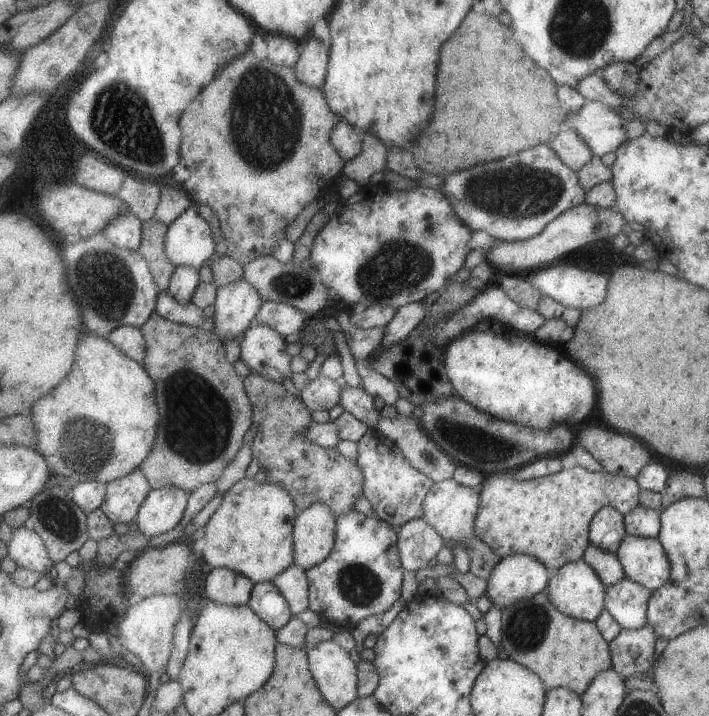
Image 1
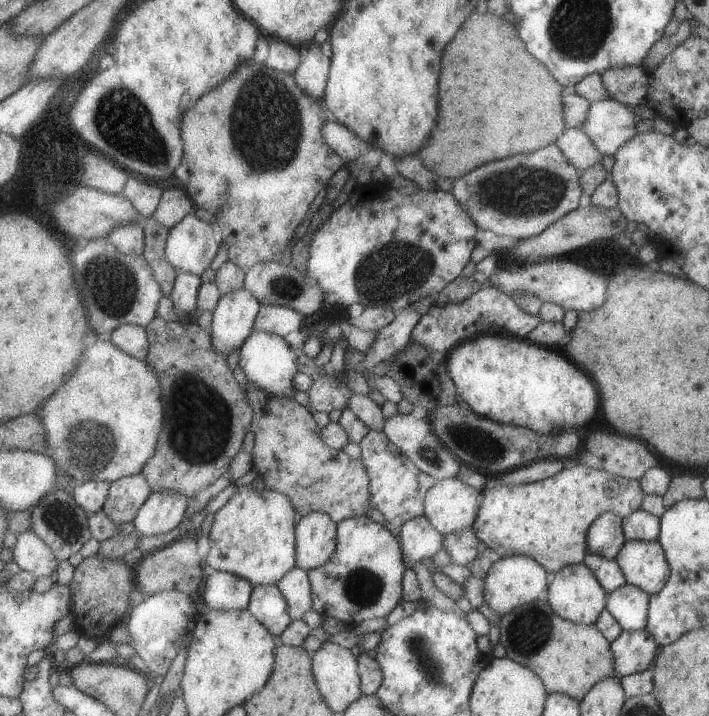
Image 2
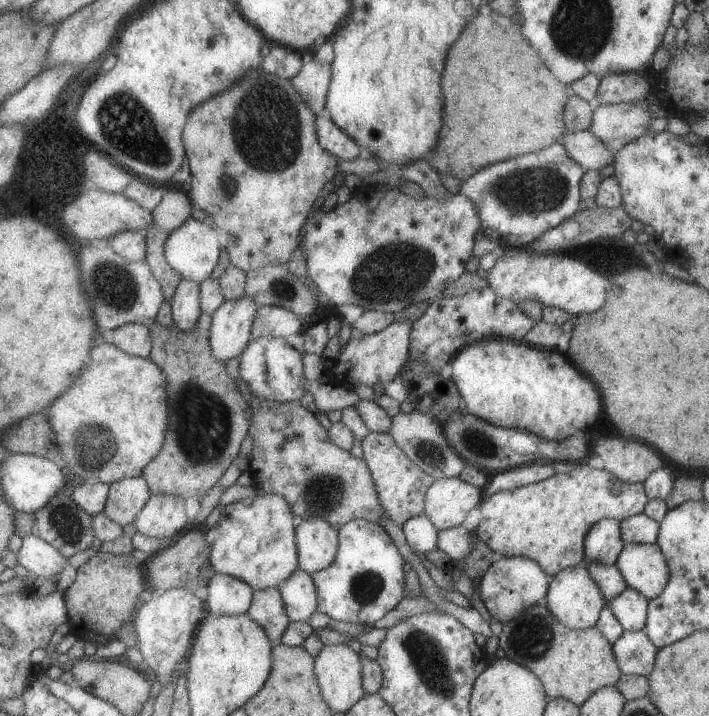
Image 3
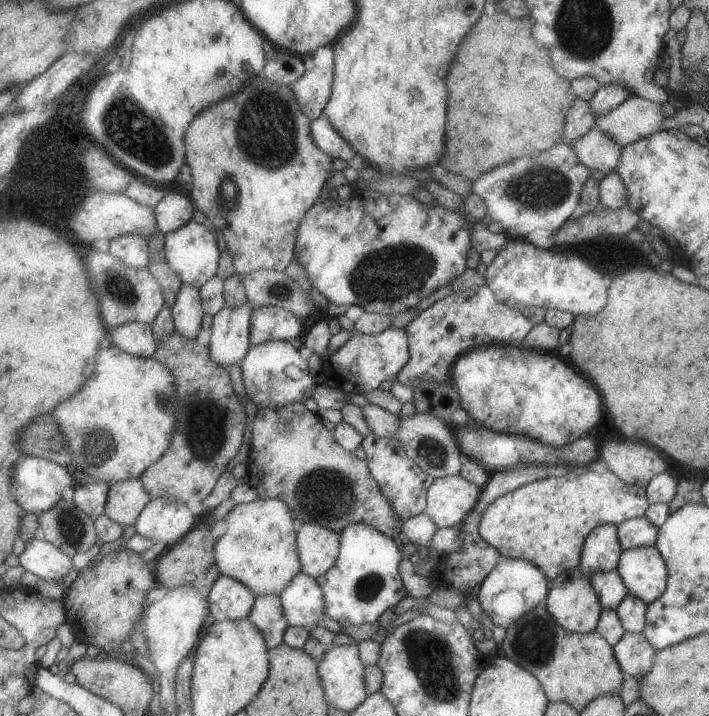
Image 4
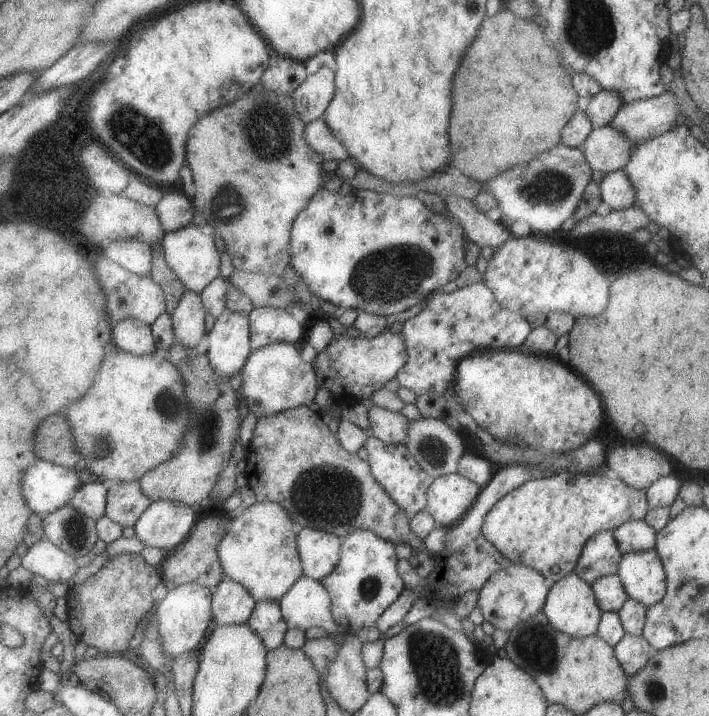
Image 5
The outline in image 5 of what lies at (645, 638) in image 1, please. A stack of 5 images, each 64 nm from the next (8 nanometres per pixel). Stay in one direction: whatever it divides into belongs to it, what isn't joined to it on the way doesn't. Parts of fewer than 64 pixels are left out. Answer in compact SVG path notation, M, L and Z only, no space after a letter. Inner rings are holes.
M624 633L623 638L612 647L614 657L626 675L635 674L637 670L641 670L656 651L647 644L642 634L633 636Z

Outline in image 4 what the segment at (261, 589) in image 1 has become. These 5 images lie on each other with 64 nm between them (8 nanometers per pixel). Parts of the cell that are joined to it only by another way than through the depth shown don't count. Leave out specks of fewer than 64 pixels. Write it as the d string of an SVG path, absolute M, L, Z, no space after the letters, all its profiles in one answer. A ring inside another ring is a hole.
M264 594L256 597L248 619L263 632L270 649L277 648L285 642L284 636L290 626L285 616L282 596Z

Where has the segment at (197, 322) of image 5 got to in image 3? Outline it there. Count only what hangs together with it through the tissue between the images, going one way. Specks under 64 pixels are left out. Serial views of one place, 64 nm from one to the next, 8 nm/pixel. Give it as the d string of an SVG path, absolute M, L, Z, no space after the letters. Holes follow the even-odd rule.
M183 279L173 299L174 322L183 332L193 332L197 328L201 308L201 287L199 282Z

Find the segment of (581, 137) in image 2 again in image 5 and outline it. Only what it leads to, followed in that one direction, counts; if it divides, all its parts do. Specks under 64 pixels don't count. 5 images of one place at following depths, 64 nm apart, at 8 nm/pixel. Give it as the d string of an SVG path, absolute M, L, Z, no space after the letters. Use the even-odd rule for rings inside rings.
M607 125L592 128L589 136L583 140L580 151L591 169L608 173L623 168L629 160L631 148L635 146L637 144L627 140L619 128Z

